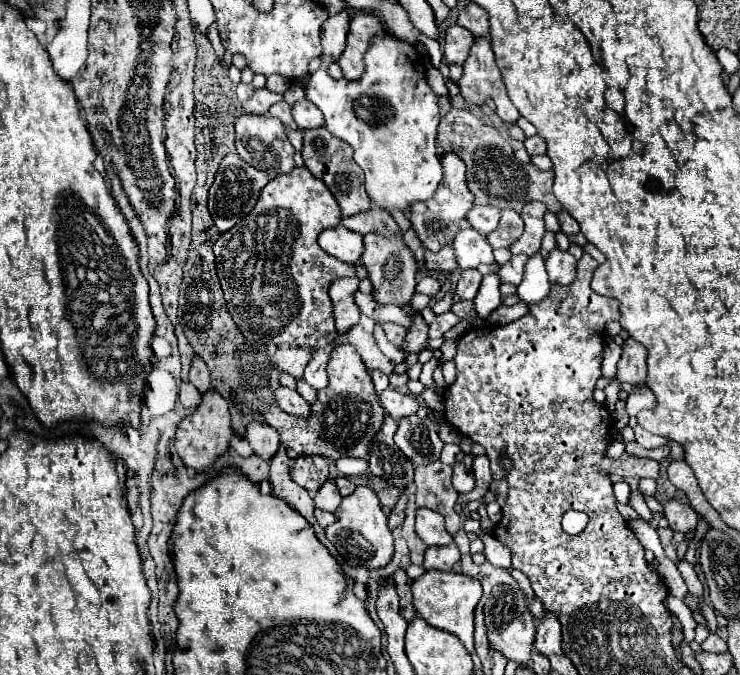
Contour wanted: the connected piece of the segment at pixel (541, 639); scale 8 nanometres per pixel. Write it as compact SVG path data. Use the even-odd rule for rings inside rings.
M546 612L542 618L536 618L536 650L540 654L562 654L560 650L560 622L552 612Z

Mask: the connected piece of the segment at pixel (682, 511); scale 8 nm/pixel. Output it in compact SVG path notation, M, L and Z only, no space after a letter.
M672 498L672 500L664 502L662 508L664 508L664 516L666 516L672 530L686 534L688 530L696 528L698 514L694 512L694 508L690 504L684 504L678 498Z

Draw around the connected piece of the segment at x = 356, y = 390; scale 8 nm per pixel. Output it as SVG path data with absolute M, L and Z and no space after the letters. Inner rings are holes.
M340 344L332 350L328 360L328 380L328 386L318 392L318 402L312 404L310 418L296 418L280 412L274 404L264 404L260 412L266 418L266 424L278 430L282 444L298 454L328 456L332 460L344 456L364 458L368 456L372 436L384 422L384 410L374 392L370 374L366 366L362 366L362 358L354 346Z

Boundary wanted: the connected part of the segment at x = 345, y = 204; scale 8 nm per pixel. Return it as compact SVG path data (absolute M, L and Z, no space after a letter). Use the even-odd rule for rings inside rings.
M324 126L314 128L314 130L304 130L302 158L304 158L306 168L316 178L320 178L328 186L328 190L334 194L334 198L340 204L342 216L354 216L358 212L370 210L370 198L364 188L364 172L360 170L360 166L356 166L356 162L352 158L352 148L346 142L340 142L340 138L328 134L328 130Z

